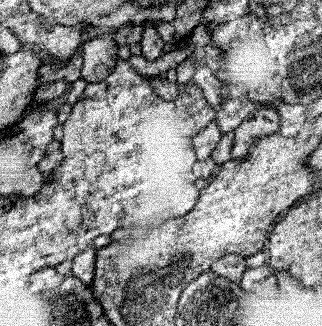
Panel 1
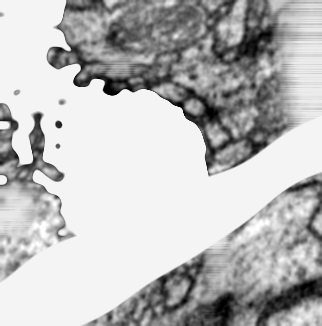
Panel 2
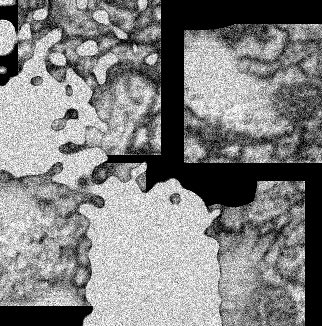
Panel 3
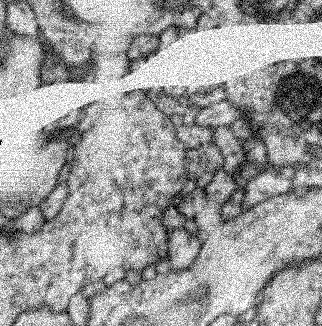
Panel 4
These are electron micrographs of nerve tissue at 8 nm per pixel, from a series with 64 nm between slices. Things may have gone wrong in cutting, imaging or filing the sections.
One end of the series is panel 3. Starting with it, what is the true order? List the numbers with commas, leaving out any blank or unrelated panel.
3, 1, 4, 2

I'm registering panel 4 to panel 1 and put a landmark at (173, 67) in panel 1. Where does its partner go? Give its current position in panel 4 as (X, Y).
(193, 116)

